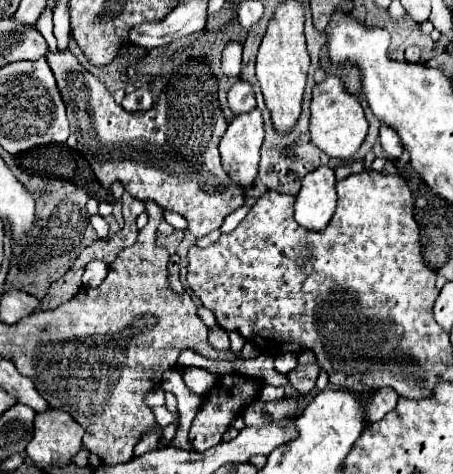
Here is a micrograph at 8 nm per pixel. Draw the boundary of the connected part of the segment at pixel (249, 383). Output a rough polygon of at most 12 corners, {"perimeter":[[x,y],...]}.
{"perimeter":[[240,373],[220,375],[190,427],[196,449],[220,443],[262,385]]}

